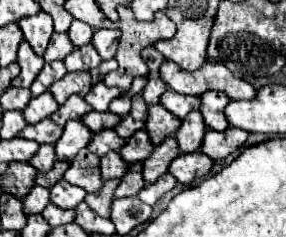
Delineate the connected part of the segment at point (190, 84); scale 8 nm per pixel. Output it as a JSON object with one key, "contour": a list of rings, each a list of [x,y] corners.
{"contour":[[[163,60],[159,74],[167,88],[179,94],[201,96],[207,90],[221,90],[229,100],[251,100],[255,96],[255,88],[249,82],[235,78],[223,64],[215,62],[205,62],[199,70],[189,72],[171,60]]]}

